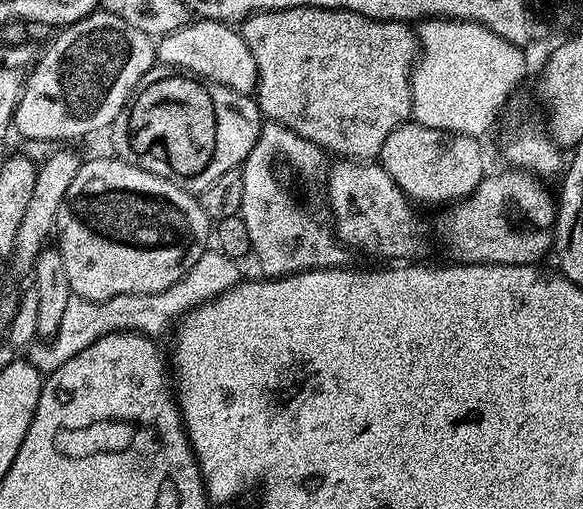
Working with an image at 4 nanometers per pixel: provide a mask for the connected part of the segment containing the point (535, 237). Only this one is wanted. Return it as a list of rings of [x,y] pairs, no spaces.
[[[505,167],[502,173],[490,172],[461,201],[454,201],[433,221],[433,233],[449,248],[454,262],[467,265],[536,265],[544,262],[545,252],[553,249],[553,230],[557,224],[557,201],[549,194],[542,178],[524,170]]]

